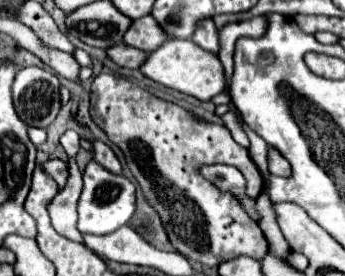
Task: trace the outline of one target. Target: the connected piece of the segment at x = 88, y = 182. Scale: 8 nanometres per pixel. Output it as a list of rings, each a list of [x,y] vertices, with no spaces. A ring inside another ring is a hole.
[[[90,160],[84,170],[84,190],[78,204],[78,230],[84,234],[108,234],[116,228],[124,226],[136,210],[136,188],[134,184],[122,176],[112,174],[102,168],[96,160]]]

